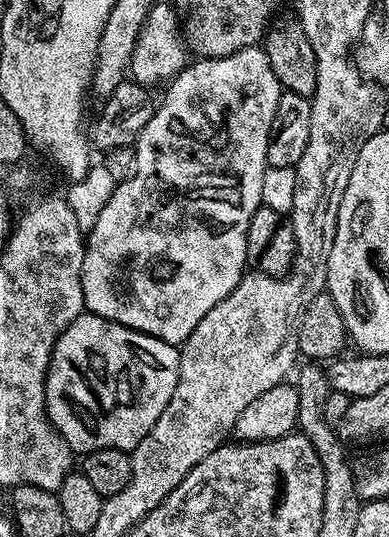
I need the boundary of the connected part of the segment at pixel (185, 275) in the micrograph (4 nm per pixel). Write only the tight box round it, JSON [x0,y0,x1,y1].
[45,49,281,456]

